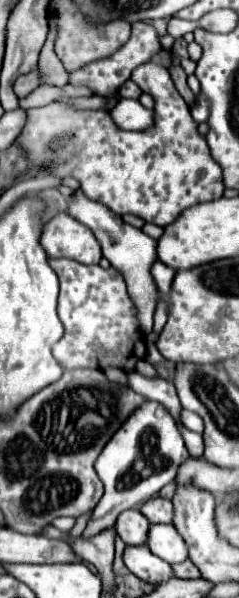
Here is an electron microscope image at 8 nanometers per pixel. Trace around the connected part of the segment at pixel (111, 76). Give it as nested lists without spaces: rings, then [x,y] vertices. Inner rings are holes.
[[[138,21],[138,23],[132,25],[132,35],[130,35],[128,43],[126,43],[122,49],[118,49],[118,51],[116,51],[112,57],[108,57],[108,59],[94,61],[94,63],[90,63],[90,65],[86,65],[86,67],[70,73],[70,83],[74,83],[74,85],[88,85],[88,87],[94,89],[96,95],[114,93],[126,79],[130,79],[132,71],[134,71],[138,65],[150,61],[150,57],[152,57],[158,49],[160,49],[160,41],[158,41],[158,33],[154,31],[154,27],[148,25],[148,23]]]

